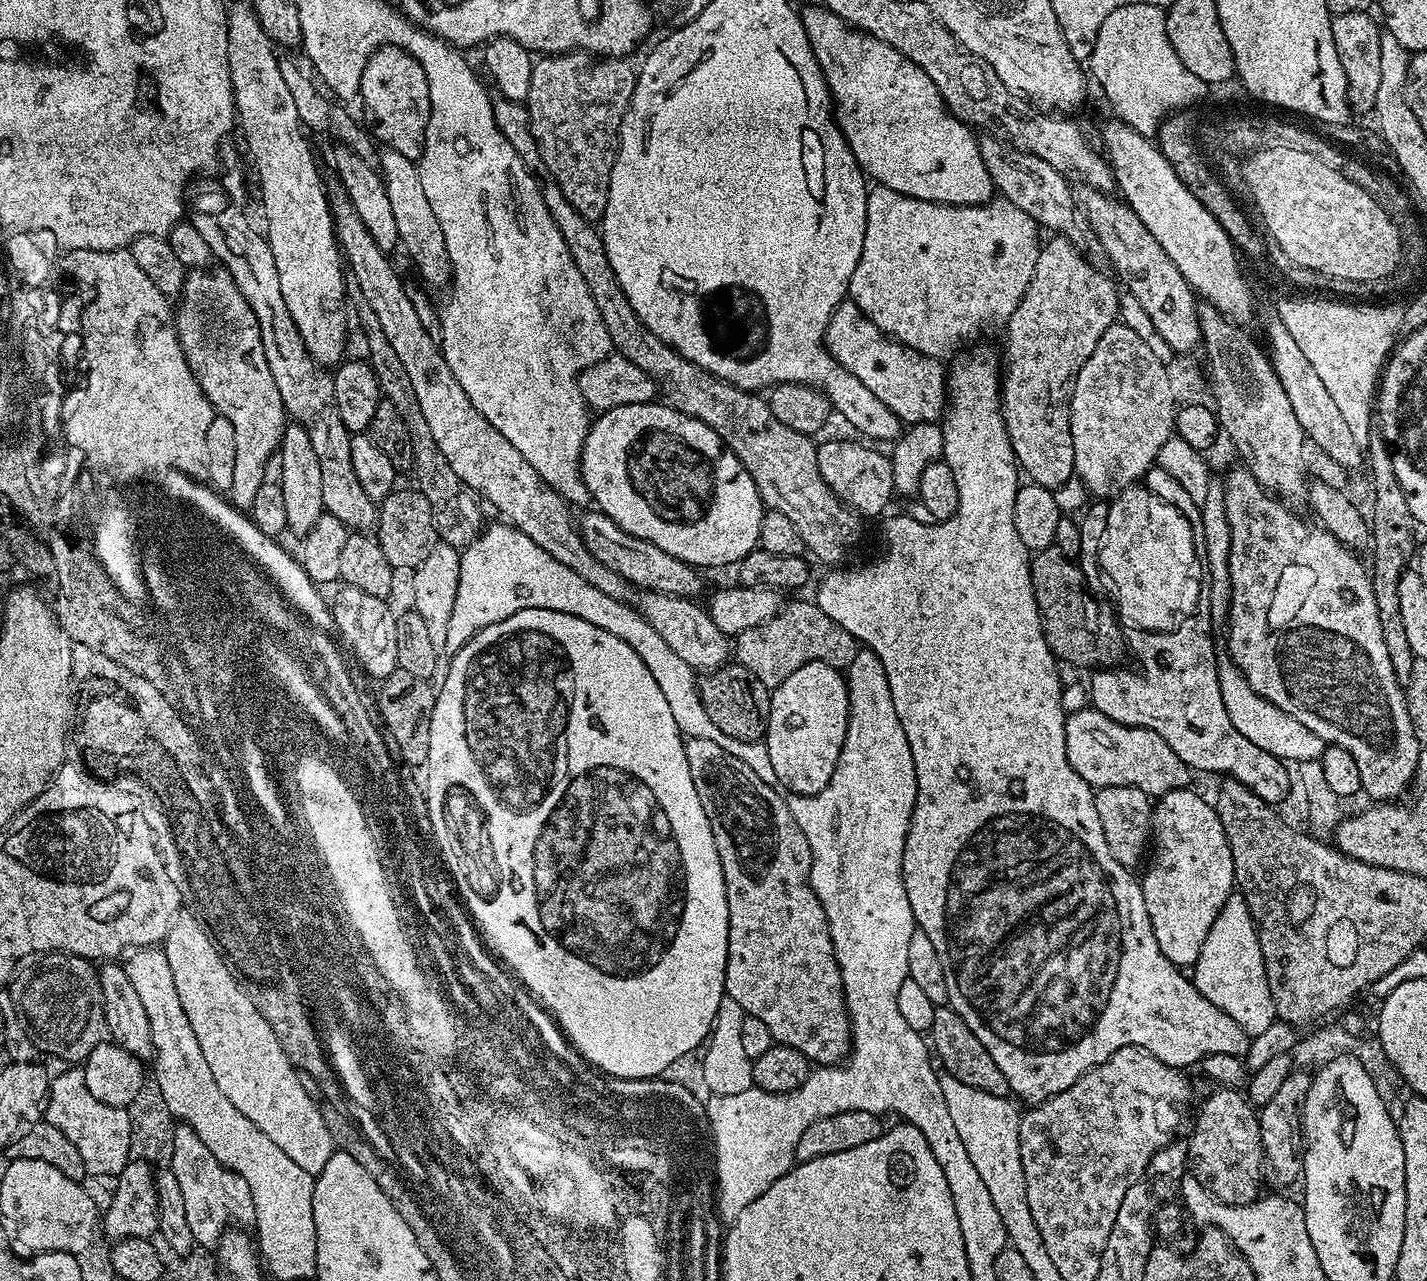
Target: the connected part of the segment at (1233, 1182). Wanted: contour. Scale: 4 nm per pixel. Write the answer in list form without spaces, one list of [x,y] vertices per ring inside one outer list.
[[[1224,1086],[1200,1108],[1192,1137],[1186,1140],[1187,1171],[1222,1204],[1242,1206],[1254,1202],[1262,1192],[1264,1151],[1258,1112],[1243,1091]]]

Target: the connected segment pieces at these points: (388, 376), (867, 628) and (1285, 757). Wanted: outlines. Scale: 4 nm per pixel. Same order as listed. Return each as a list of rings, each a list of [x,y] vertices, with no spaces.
[[[367,306],[361,307],[360,324],[364,327],[365,338],[368,339],[366,359],[376,371],[383,399],[394,402],[398,414],[402,414],[402,422],[406,422],[406,430],[410,430],[412,468],[414,473],[416,472],[417,480],[415,483],[426,498],[426,502],[430,502],[436,523],[436,535],[443,543],[463,550],[474,543],[482,531],[480,508],[476,505],[478,497],[465,486],[462,478],[458,478],[458,474],[454,474],[450,462],[446,462],[442,450],[438,450],[438,442],[434,442],[434,437],[430,434],[430,426],[418,406],[418,397],[414,394],[414,386],[410,386],[406,369],[402,367],[402,361],[398,358],[397,352],[391,348],[390,342],[386,342],[386,334],[382,334],[378,314],[374,314],[374,310],[370,310]]]
[[[976,352],[973,356],[964,355],[957,355],[951,361],[951,364],[953,363],[952,368],[950,364],[947,369],[946,407],[942,417],[942,425],[944,424],[944,429],[942,429],[944,455],[942,458],[950,466],[950,470],[954,470],[954,482],[958,482],[958,510],[948,520],[927,522],[928,524],[923,524],[920,520],[903,520],[900,516],[890,517],[884,524],[884,556],[878,557],[873,564],[868,564],[865,568],[840,566],[835,570],[825,571],[828,573],[821,578],[820,585],[816,588],[816,596],[814,595],[815,604],[820,607],[822,614],[826,614],[826,618],[830,618],[830,622],[842,626],[842,630],[846,630],[846,634],[854,637],[867,651],[873,652],[882,662],[882,670],[886,670],[886,682],[890,682],[890,698],[894,698],[894,710],[898,713],[898,722],[902,722],[902,730],[906,730],[906,742],[910,742],[910,754],[914,754],[916,801],[910,818],[910,830],[906,834],[906,846],[902,854],[902,878],[906,886],[906,898],[910,898],[910,910],[916,919],[916,927],[930,937],[930,943],[933,944],[934,950],[938,950],[938,959],[942,961],[942,974],[946,974],[946,990],[948,991],[947,1007],[955,1010],[962,1018],[962,1022],[966,1022],[966,1026],[970,1026],[970,1030],[974,1030],[974,1038],[978,1038],[978,1042],[982,1042],[982,1046],[986,1046],[986,1050],[990,1050],[990,1058],[994,1058],[994,1066],[998,1066],[998,1070],[1002,1070],[1002,1075],[1006,1078],[1009,1093],[1017,1101],[1025,1100],[1025,1105],[1028,1106],[1040,1104],[1043,1100],[1062,1094],[1062,1090],[1074,1086],[1074,1082],[1079,1076],[1085,1076],[1090,1069],[1097,1068],[1099,1064],[1106,1062],[1106,1058],[1110,1058],[1123,1048],[1145,1048],[1147,1052],[1154,1054],[1154,1058],[1166,1062],[1166,1066],[1181,1070],[1187,1069],[1187,1064],[1199,1065],[1200,1060],[1210,1054],[1230,1054],[1231,1056],[1243,1057],[1248,1051],[1249,1037],[1241,1033],[1238,1022],[1234,1022],[1234,1018],[1230,1018],[1230,1014],[1218,1010],[1218,1006],[1214,1006],[1196,989],[1193,981],[1182,978],[1182,975],[1177,972],[1177,965],[1168,963],[1168,959],[1160,955],[1158,942],[1152,938],[1150,918],[1144,914],[1144,896],[1138,891],[1137,877],[1135,880],[1132,877],[1135,875],[1130,874],[1129,869],[1121,868],[1118,861],[1113,860],[1110,854],[1110,846],[1104,844],[1102,822],[1098,818],[1098,810],[1096,809],[1095,791],[1092,785],[1086,783],[1076,773],[1074,766],[1070,766],[1070,762],[1066,758],[1066,732],[1064,730],[1066,707],[1064,708],[1064,696],[1060,693],[1060,672],[1056,669],[1058,661],[1052,655],[1040,625],[1038,602],[1032,593],[1030,551],[1023,544],[1018,536],[1018,531],[1014,528],[1014,500],[1016,492],[1021,488],[1022,476],[1018,471],[1016,455],[1000,413],[1002,372],[999,367],[996,369],[996,364],[988,352]]]
[[[1224,654],[1219,657],[1216,669],[1218,670],[1218,686],[1222,690],[1222,706],[1226,706],[1226,714],[1230,714],[1230,722],[1234,722],[1234,730],[1242,734],[1242,738],[1250,738],[1254,746],[1266,750],[1266,754],[1274,754],[1279,760],[1293,762],[1297,760],[1300,764],[1308,764],[1319,761],[1326,747],[1324,740],[1318,738],[1298,718],[1290,718],[1274,702],[1262,698],[1246,682],[1244,675],[1236,668],[1232,657]]]

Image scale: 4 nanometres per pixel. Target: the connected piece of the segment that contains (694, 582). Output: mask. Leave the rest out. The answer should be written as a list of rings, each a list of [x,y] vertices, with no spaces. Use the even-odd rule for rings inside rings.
[[[591,510],[584,517],[579,517],[578,527],[582,542],[586,542],[586,548],[602,566],[614,570],[614,574],[622,574],[633,589],[644,592],[661,592],[671,596],[687,596],[689,598],[699,597],[704,584],[700,581],[701,573],[693,568],[691,564],[674,558],[674,554],[666,554],[666,550],[658,550],[654,542],[634,538],[634,534],[626,534],[618,522],[614,522],[604,512]]]

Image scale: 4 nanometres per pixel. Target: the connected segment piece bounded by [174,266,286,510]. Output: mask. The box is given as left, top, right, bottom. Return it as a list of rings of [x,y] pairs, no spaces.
[[[219,266],[193,268],[185,275],[184,285],[178,299],[175,301],[174,323],[176,326],[176,337],[184,351],[186,362],[190,366],[192,377],[202,386],[202,390],[206,394],[208,401],[212,403],[213,409],[219,415],[225,416],[230,422],[230,426],[234,426],[234,442],[238,445],[238,454],[234,457],[234,482],[228,487],[227,495],[230,497],[231,504],[236,508],[241,510],[251,509],[254,498],[258,494],[258,486],[266,483],[264,471],[268,468],[268,459],[271,456],[273,459],[277,455],[280,440],[284,437],[284,429],[286,427],[286,413],[282,402],[282,394],[278,394],[278,385],[274,382],[274,374],[270,374],[270,366],[266,362],[266,350],[262,350],[262,334],[258,330],[258,320],[254,318],[254,310],[250,310],[250,302],[246,302],[246,298],[242,298],[242,290],[238,290],[234,278],[224,268]]]

